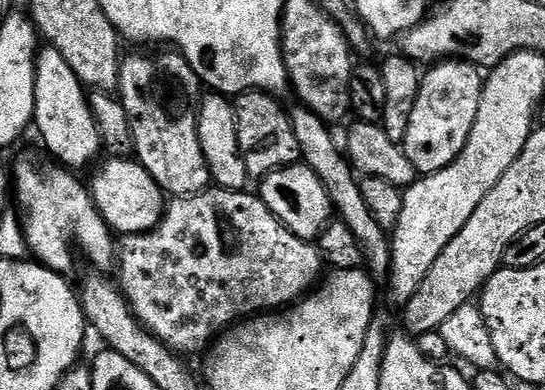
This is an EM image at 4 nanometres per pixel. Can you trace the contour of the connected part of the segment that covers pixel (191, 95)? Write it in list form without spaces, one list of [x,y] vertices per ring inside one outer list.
[[[166,48],[163,54],[130,54],[122,58],[117,97],[128,112],[134,136],[136,160],[156,180],[156,184],[167,195],[187,198],[189,194],[199,194],[211,185],[210,165],[206,163],[204,148],[200,144],[198,131],[198,108],[204,97],[202,81],[196,76],[192,64],[182,54]]]

